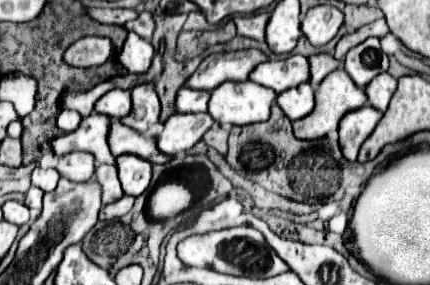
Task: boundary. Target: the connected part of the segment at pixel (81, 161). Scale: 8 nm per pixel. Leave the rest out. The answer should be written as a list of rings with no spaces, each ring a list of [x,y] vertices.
[[[76,151],[66,153],[56,163],[56,171],[62,177],[66,177],[70,181],[76,181],[76,183],[92,179],[94,169],[96,169],[96,163],[94,163],[94,157],[90,153],[76,153]]]

